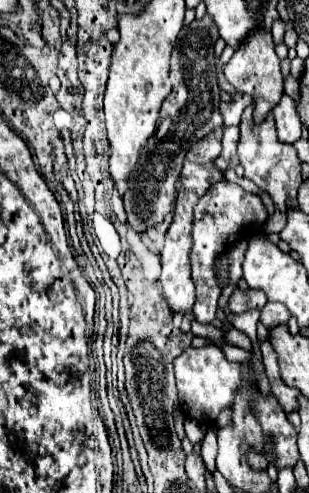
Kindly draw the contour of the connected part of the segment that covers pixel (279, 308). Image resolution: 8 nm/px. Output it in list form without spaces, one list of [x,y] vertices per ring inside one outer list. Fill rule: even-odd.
[[[267,302],[263,308],[261,308],[261,324],[267,328],[267,330],[273,330],[275,326],[281,326],[281,324],[287,324],[289,320],[289,312],[283,304],[279,302]]]

